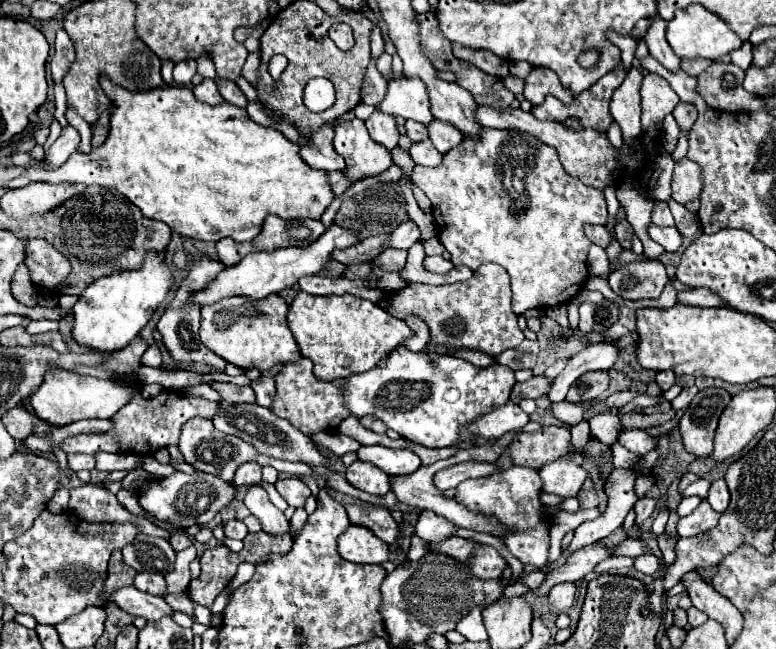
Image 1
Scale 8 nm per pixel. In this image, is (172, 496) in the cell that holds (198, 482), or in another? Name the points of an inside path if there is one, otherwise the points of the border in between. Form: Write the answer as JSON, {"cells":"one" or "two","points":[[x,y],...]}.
{"cells":"one","points":[[183,479],[172,493]]}

